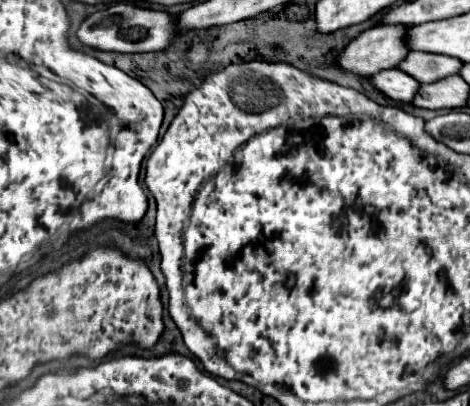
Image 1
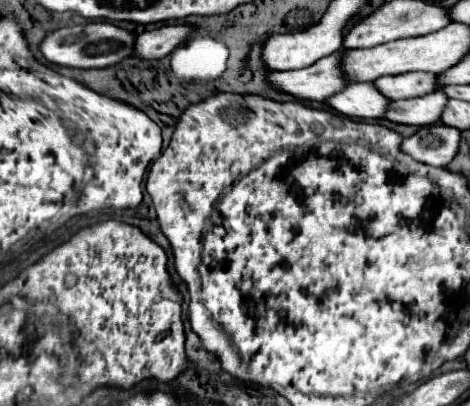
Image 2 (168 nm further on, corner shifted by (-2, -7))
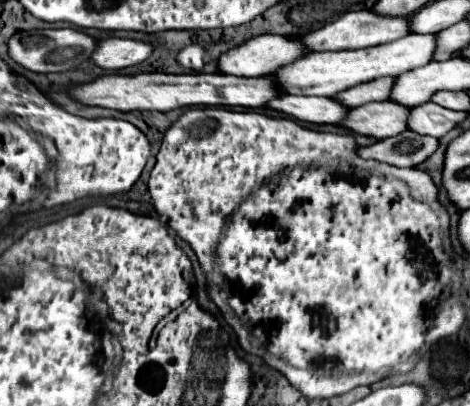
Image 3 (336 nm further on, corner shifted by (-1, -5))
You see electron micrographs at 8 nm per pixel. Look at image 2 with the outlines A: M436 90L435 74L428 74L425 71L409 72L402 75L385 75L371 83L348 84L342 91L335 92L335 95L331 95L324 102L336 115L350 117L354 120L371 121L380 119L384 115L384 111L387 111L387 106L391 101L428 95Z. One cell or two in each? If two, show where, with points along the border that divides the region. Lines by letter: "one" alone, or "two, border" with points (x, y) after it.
A: two, border (373, 82), (372, 85), (375, 89), (389, 102)

